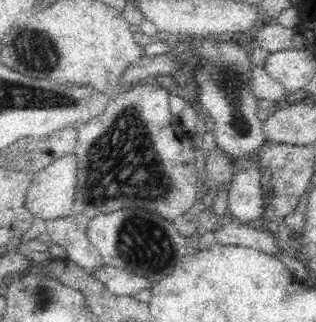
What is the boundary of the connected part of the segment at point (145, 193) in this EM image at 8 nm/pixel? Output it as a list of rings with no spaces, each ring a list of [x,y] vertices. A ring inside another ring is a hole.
[[[138,83],[131,88],[122,88],[106,107],[106,112],[86,126],[77,130],[75,157],[78,158],[78,184],[76,184],[75,201],[70,216],[46,221],[45,242],[60,244],[66,251],[66,258],[78,264],[81,270],[96,270],[104,264],[100,253],[93,247],[87,237],[87,224],[96,215],[108,214],[120,208],[140,209],[154,212],[162,218],[174,220],[184,216],[198,194],[198,169],[192,135],[183,131],[181,124],[170,115],[168,110],[169,93],[150,84]]]

